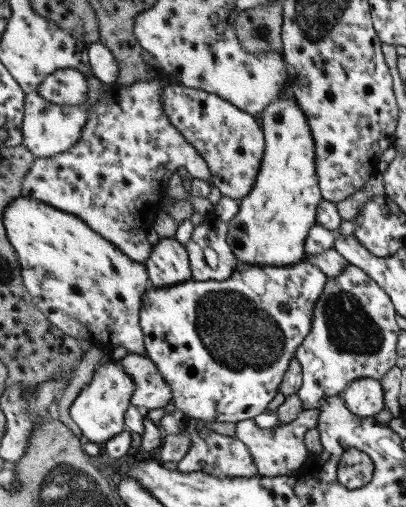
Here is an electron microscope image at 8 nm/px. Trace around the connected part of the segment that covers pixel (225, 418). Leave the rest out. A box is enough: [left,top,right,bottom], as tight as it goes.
[139,260,327,423]

